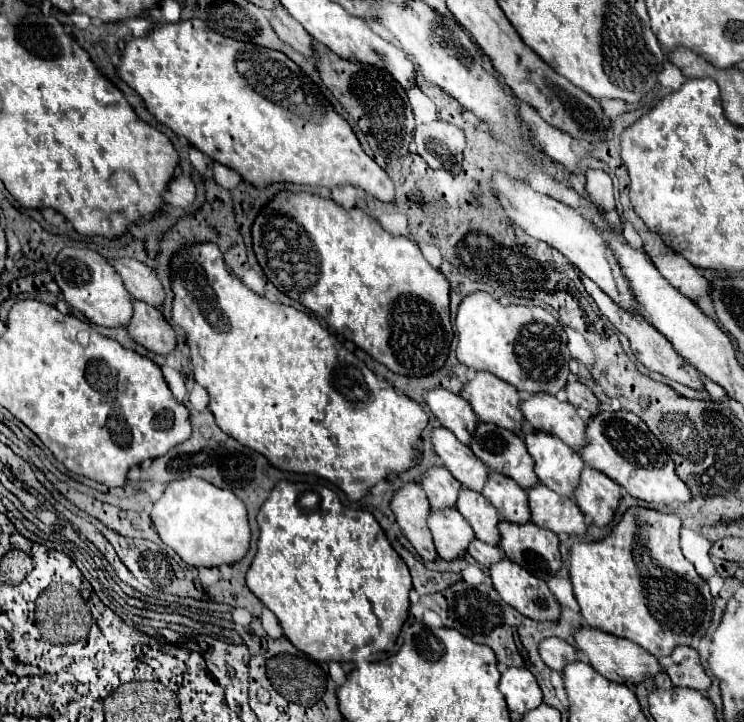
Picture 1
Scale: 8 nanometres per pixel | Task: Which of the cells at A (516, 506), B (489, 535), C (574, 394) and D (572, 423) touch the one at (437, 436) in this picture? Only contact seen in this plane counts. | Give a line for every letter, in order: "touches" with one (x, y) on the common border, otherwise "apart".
A: touches (485, 481)
B: touches (471, 489)
C: apart
D: apart

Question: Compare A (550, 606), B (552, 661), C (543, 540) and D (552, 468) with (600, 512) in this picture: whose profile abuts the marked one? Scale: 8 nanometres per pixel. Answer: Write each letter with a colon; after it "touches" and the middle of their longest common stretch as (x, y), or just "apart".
A: apart
B: apart
C: apart
D: touches (578, 481)

